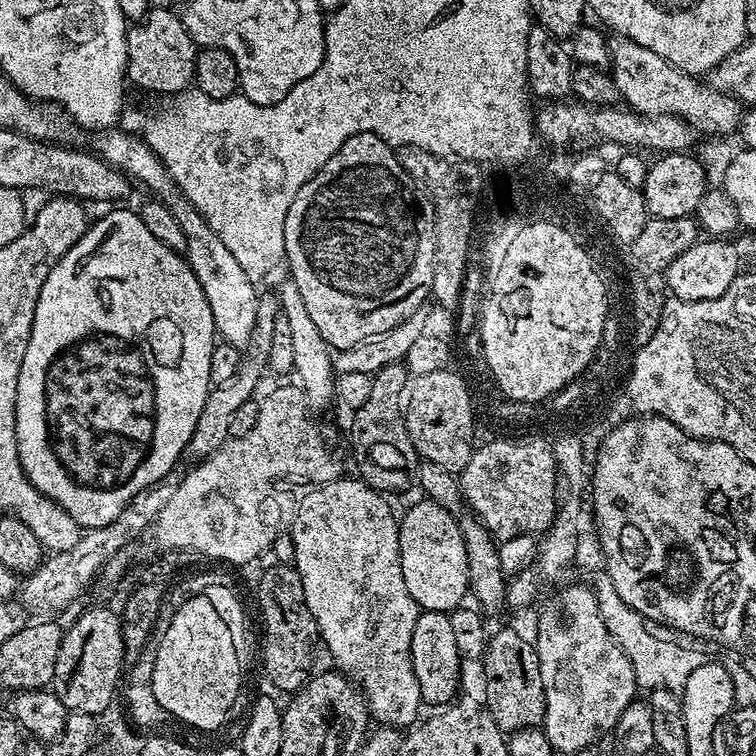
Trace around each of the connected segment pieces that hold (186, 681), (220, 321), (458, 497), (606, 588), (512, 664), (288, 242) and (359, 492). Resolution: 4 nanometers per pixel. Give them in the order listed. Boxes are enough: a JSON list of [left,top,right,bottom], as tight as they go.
[[154,598,242,732],[90,126,257,349],[418,460,506,608],[594,570,706,693],[482,628,546,734],[284,132,436,349],[290,478,422,730]]

